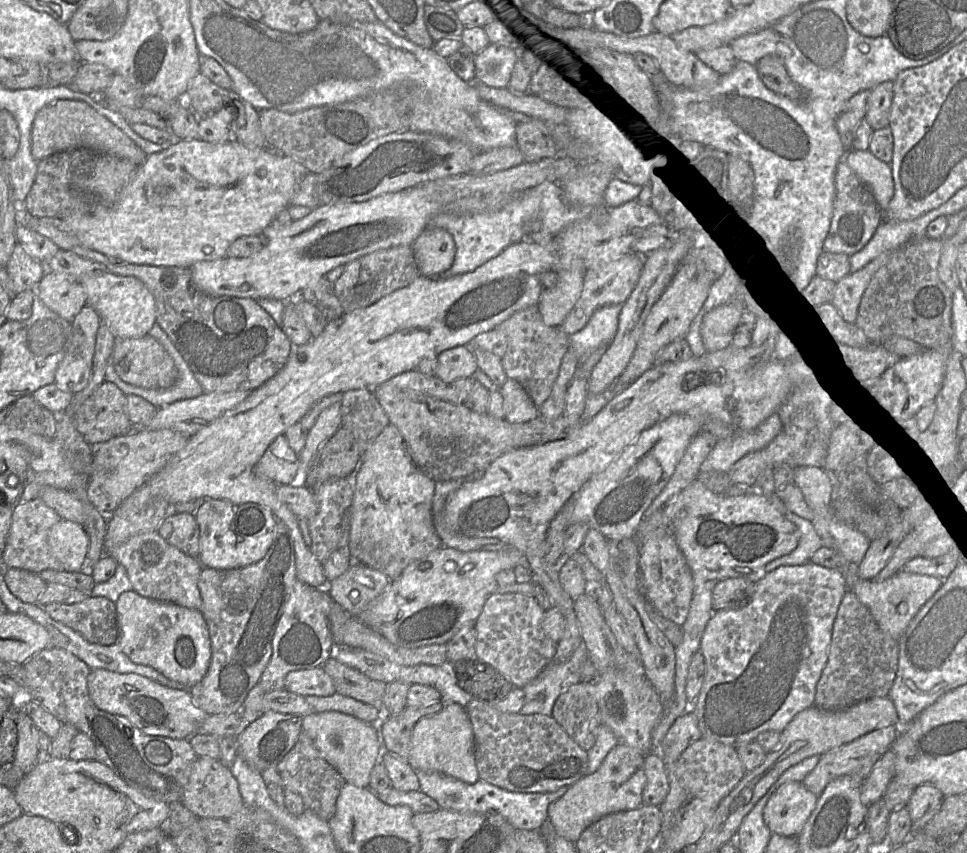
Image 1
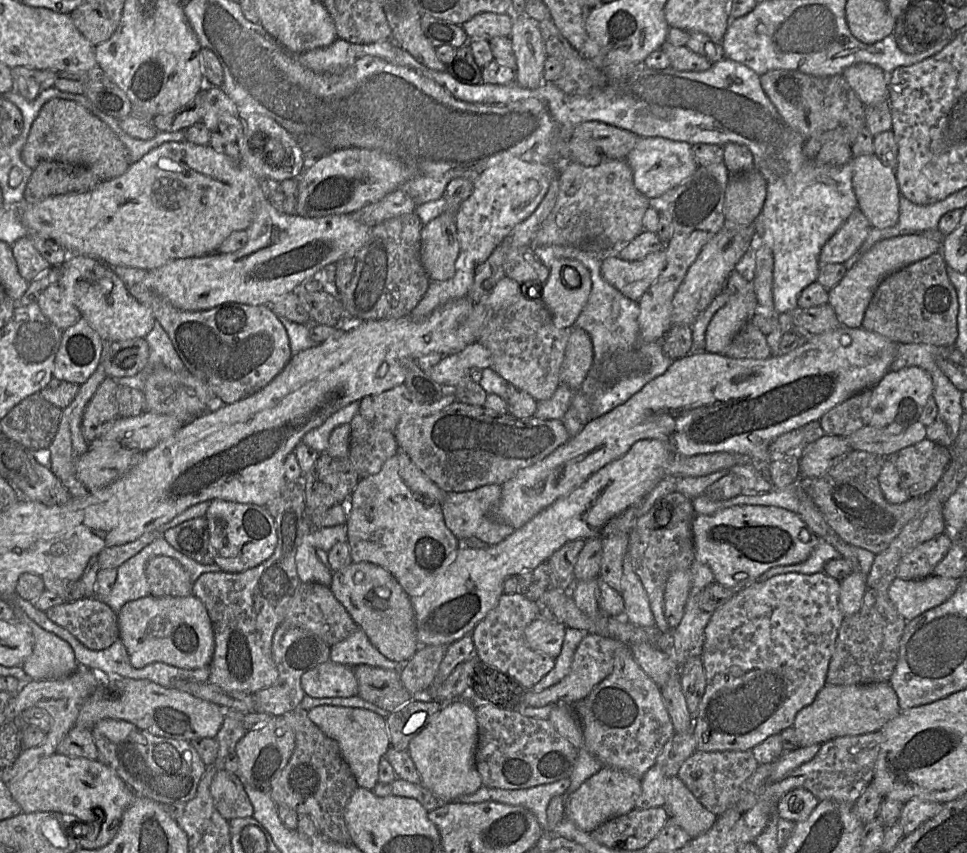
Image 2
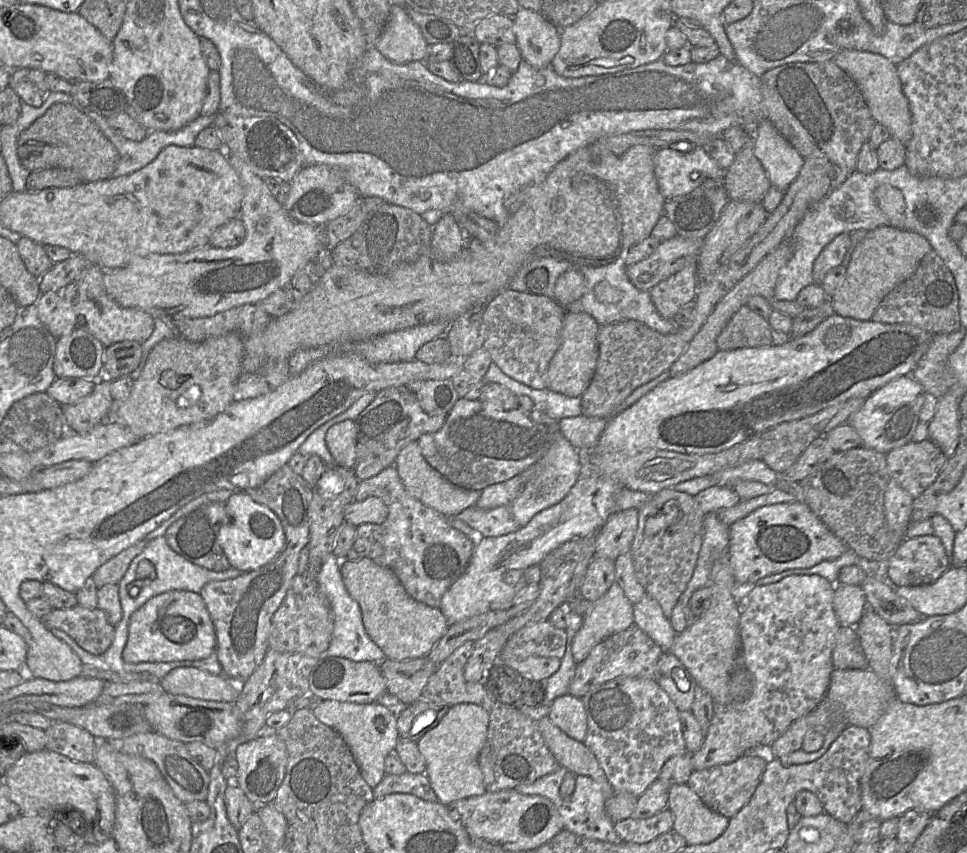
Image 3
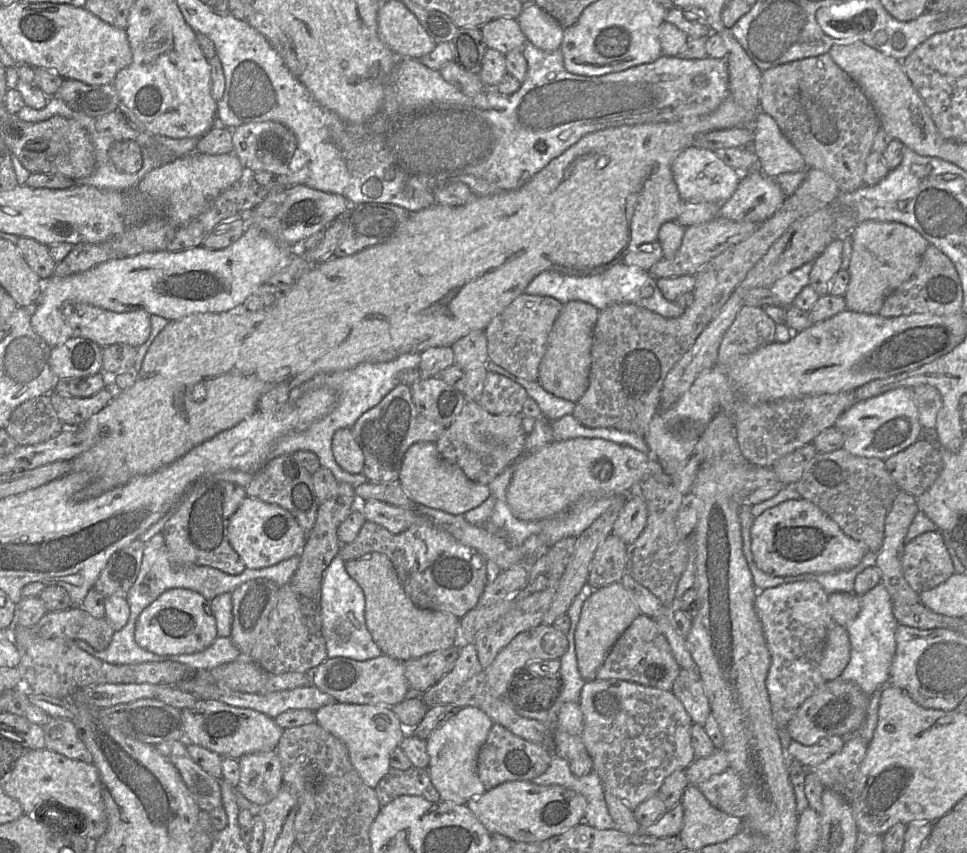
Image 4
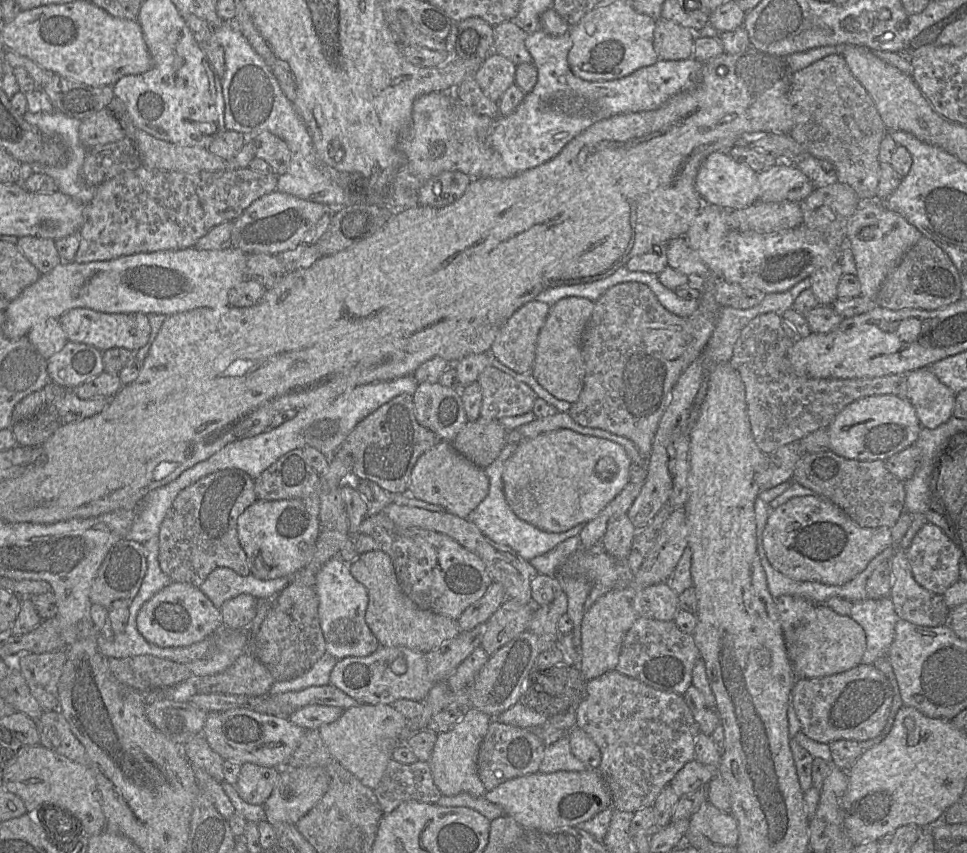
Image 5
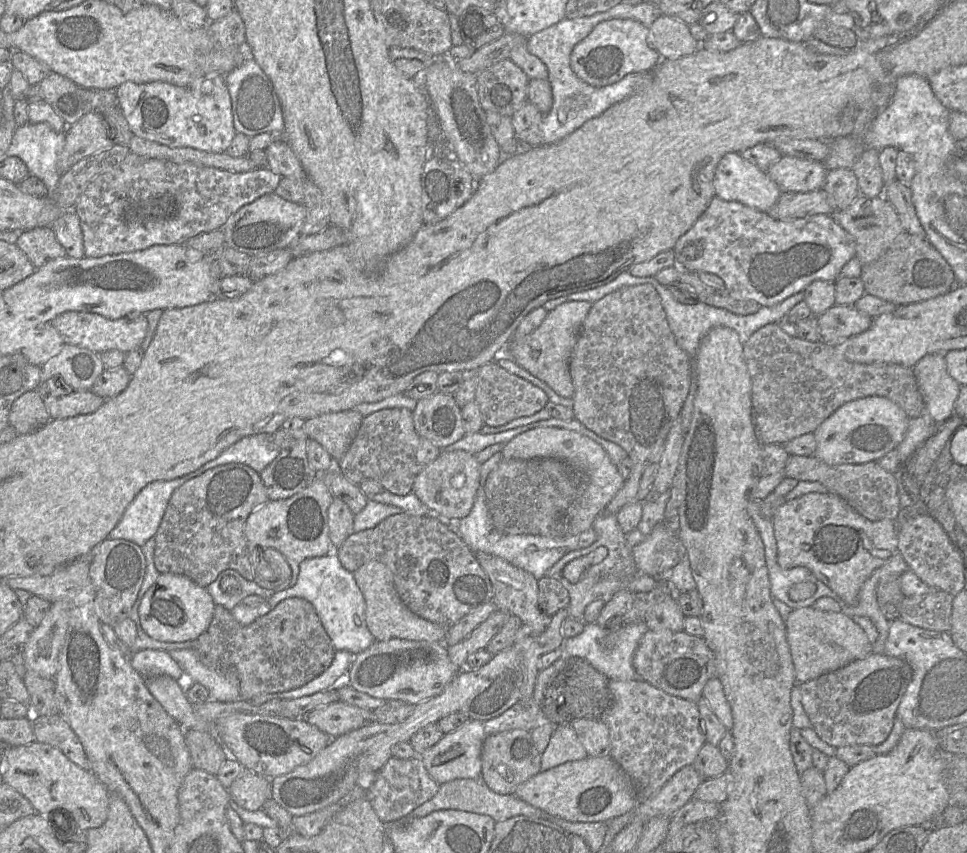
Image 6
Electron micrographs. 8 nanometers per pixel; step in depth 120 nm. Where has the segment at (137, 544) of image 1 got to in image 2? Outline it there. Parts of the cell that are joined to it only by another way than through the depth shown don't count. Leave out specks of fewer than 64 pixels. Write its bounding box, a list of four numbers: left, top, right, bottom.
[145,556,193,597]

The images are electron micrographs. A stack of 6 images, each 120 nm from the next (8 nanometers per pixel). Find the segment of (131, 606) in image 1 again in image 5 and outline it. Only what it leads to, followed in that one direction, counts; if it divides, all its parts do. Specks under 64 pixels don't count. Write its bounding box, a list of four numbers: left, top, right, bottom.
[136,581,222,648]

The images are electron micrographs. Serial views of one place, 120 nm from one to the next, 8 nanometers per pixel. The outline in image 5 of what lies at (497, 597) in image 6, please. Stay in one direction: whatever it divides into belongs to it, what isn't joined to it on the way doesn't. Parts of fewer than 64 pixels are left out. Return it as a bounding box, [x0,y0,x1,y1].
[381,502,539,604]

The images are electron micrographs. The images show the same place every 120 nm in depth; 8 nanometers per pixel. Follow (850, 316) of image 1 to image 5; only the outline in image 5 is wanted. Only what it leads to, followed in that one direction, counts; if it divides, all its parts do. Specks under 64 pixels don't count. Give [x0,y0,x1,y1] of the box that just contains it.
[846,201,922,299]

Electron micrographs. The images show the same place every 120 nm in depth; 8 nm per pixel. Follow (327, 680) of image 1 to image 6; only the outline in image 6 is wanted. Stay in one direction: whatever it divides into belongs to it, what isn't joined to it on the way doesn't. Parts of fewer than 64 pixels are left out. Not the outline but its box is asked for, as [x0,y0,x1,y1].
[345,638,459,705]

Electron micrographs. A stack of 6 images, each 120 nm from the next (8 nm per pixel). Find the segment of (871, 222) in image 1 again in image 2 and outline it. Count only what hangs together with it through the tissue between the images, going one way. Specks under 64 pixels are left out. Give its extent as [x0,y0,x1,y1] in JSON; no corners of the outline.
[819,207,871,268]

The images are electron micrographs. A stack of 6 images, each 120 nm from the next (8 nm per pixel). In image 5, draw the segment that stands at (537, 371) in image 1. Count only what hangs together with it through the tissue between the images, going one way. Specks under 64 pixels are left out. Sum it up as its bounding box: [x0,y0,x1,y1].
[490,300,550,373]

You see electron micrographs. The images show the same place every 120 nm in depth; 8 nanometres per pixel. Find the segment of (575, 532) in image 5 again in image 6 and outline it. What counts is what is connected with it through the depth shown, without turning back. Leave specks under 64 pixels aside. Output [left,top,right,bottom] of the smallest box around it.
[449,451,580,580]

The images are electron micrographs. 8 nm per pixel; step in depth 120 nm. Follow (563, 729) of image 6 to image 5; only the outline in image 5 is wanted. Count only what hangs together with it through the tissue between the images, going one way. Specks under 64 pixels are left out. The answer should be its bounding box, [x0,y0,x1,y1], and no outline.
[539,735,593,772]

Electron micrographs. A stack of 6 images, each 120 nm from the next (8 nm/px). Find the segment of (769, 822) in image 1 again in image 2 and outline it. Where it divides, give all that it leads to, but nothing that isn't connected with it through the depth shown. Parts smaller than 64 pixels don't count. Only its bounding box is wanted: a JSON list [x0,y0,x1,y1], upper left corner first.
[775,788,819,823]

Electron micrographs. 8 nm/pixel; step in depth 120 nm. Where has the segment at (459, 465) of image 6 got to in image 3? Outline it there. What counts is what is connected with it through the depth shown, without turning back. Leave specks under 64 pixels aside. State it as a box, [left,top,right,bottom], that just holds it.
[394,441,481,516]

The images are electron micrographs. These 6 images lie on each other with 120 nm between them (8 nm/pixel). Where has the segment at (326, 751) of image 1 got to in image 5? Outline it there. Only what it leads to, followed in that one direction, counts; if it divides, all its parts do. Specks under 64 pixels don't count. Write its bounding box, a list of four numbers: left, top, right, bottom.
[320,704,409,790]

